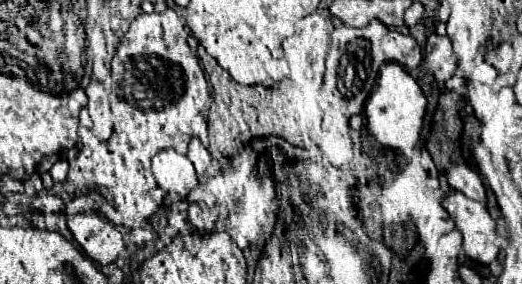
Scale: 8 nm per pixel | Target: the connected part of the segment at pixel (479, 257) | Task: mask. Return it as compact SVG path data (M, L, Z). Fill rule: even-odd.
M451 192L445 196L443 206L463 234L461 250L467 258L479 264L493 264L499 260L503 238L497 234L483 202L475 202L463 194Z

